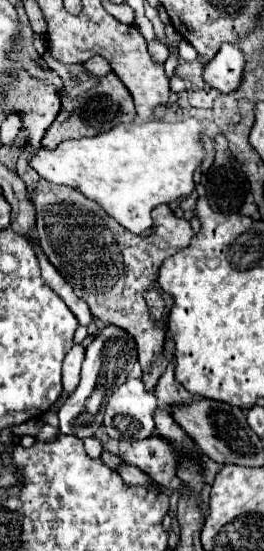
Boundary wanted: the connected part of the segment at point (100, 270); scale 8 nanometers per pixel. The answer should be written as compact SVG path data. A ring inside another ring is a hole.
M27 151L21 153L21 157L17 161L17 175L25 181L27 193L37 207L37 233L39 233L41 251L47 255L51 265L63 275L63 279L73 287L73 291L89 303L95 319L101 319L105 325L113 323L117 327L123 327L125 331L129 331L135 337L137 351L139 351L139 363L147 371L149 365L153 363L153 359L163 349L165 333L163 333L163 329L157 329L155 323L151 321L145 299L143 299L143 291L157 279L157 271L159 271L161 263L167 257L175 255L177 251L185 249L185 245L189 245L191 237L195 235L191 229L191 223L187 219L177 219L167 205L159 205L159 209L153 209L153 235L149 235L149 237L133 235L125 227L121 227L113 217L109 217L97 203L89 201L81 191L41 179L39 173L35 173L29 167L29 157L31 155Z

